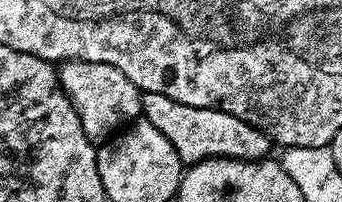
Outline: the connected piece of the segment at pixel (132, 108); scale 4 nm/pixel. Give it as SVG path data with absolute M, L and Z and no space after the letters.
M67 60L57 69L57 73L66 97L73 102L85 136L95 144L103 143L141 115L142 95L138 87L124 78L124 74L116 70L116 66L108 66L104 62Z

